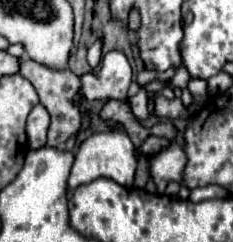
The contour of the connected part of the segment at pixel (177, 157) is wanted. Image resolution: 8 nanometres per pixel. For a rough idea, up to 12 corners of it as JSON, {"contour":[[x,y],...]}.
{"contour":[[178,144],[150,158],[150,176],[162,188],[180,182],[184,152]]}

